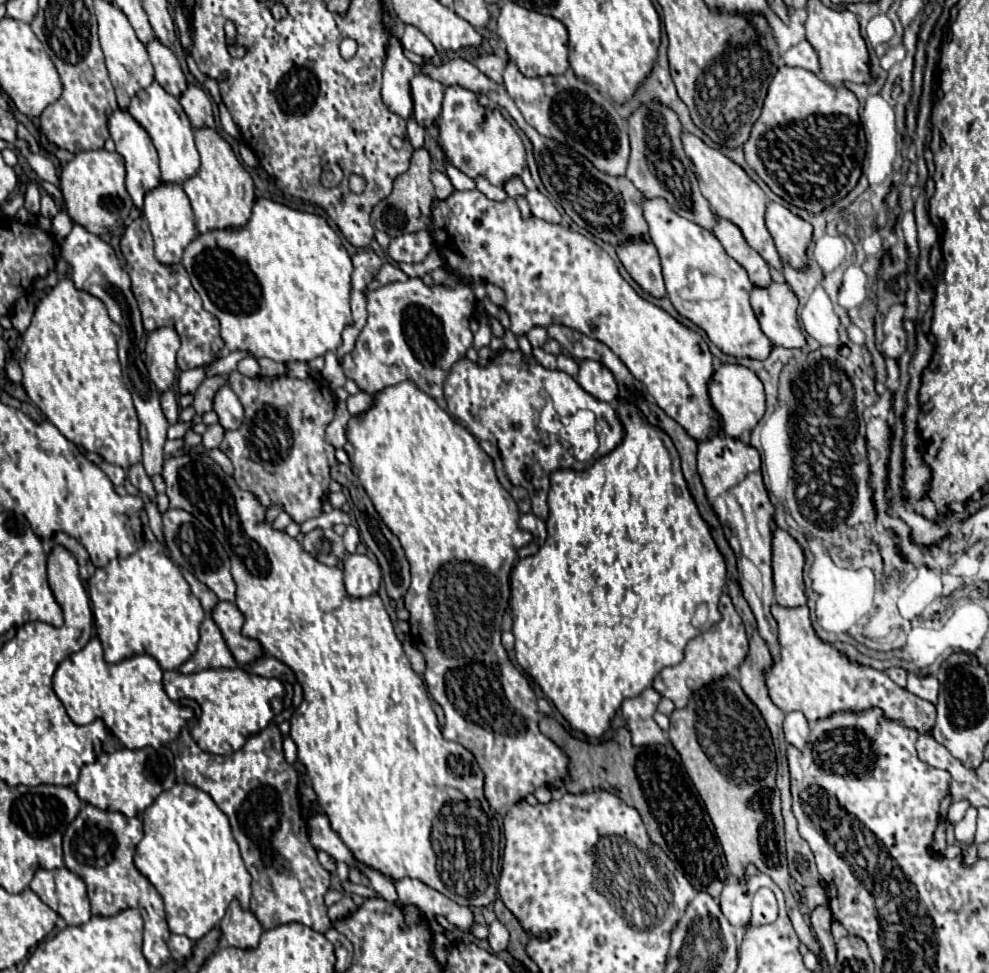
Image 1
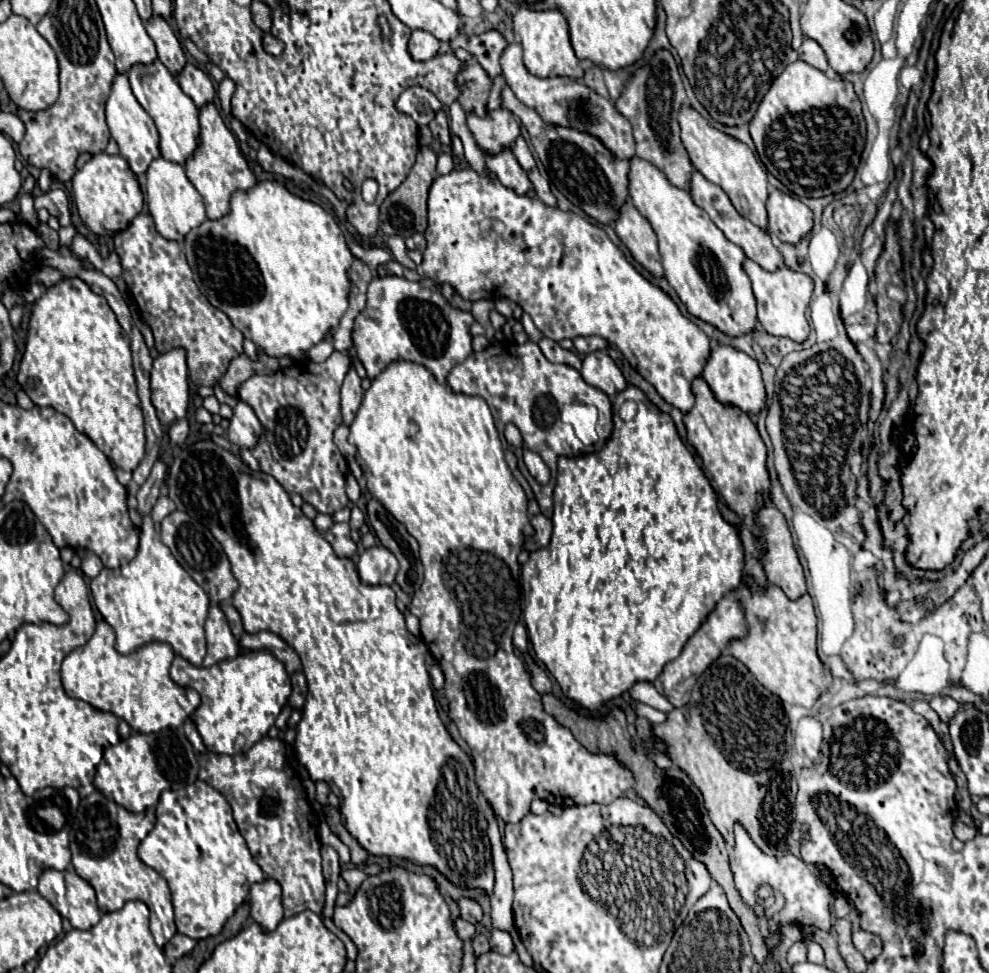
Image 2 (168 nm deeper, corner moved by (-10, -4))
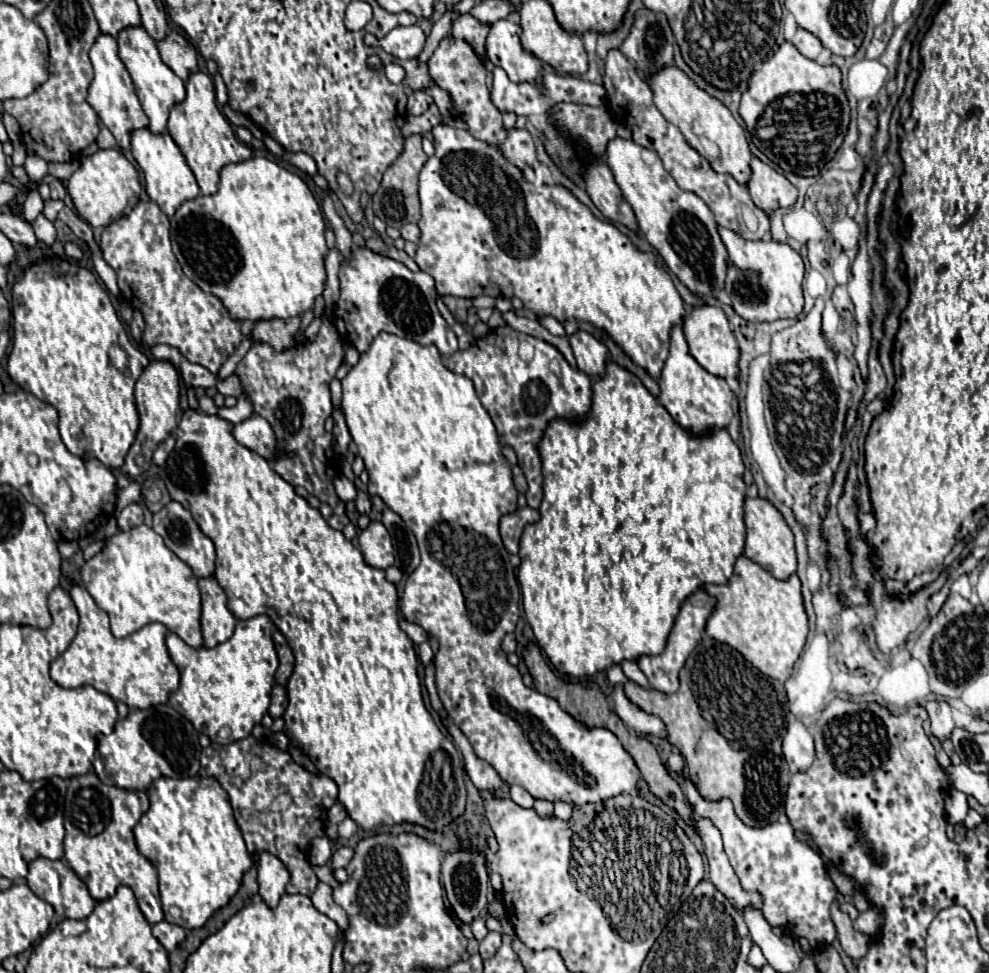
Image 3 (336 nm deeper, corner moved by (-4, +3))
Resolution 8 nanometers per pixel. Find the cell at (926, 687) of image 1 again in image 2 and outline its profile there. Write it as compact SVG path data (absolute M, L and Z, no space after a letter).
M939 696L931 698L929 706L939 714L939 718L943 722L949 722L957 714L957 710L959 710L959 704L953 698L939 698Z

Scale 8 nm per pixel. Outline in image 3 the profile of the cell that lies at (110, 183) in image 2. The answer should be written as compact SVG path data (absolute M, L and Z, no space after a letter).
M99 149L83 159L81 167L67 181L67 191L81 219L91 227L107 227L123 215L131 197L141 193L141 183L137 169L127 161L121 149Z

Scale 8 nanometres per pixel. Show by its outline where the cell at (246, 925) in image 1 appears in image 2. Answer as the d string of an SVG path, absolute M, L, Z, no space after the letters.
M265 878L259 884L251 886L251 920L261 924L263 930L273 930L283 920L281 904L281 886L273 878Z

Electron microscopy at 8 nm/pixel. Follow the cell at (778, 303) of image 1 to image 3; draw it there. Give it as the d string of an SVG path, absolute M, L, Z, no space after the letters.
M719 227L721 239L729 251L731 265L727 269L727 295L733 299L733 309L747 321L777 321L795 319L803 313L803 259L791 247L769 241L745 241L737 233Z

